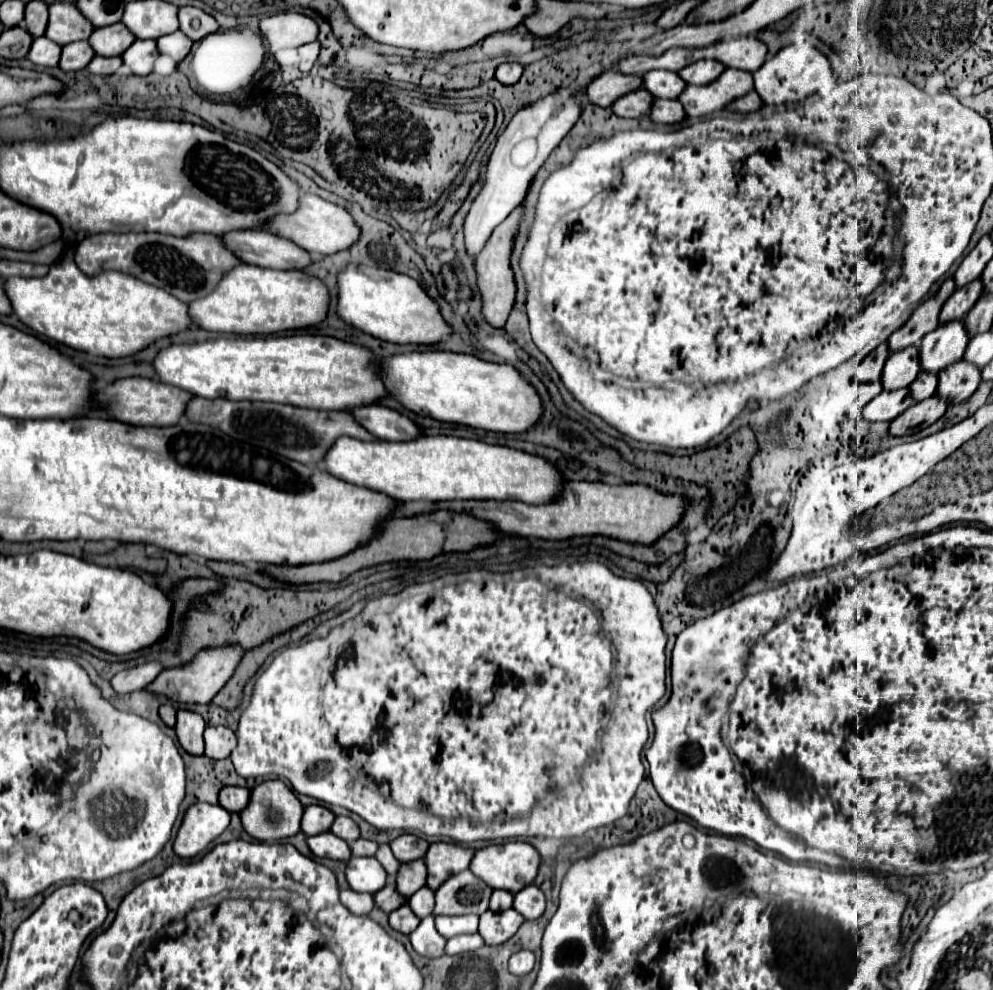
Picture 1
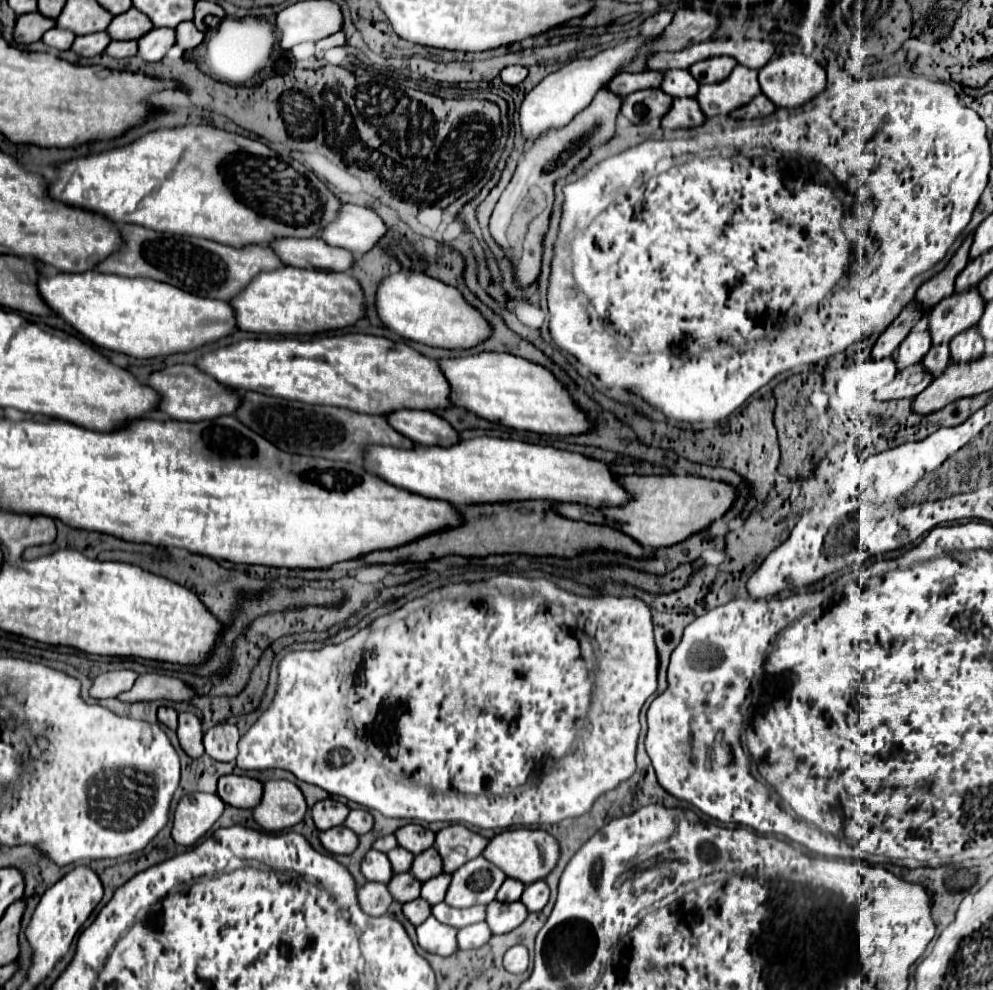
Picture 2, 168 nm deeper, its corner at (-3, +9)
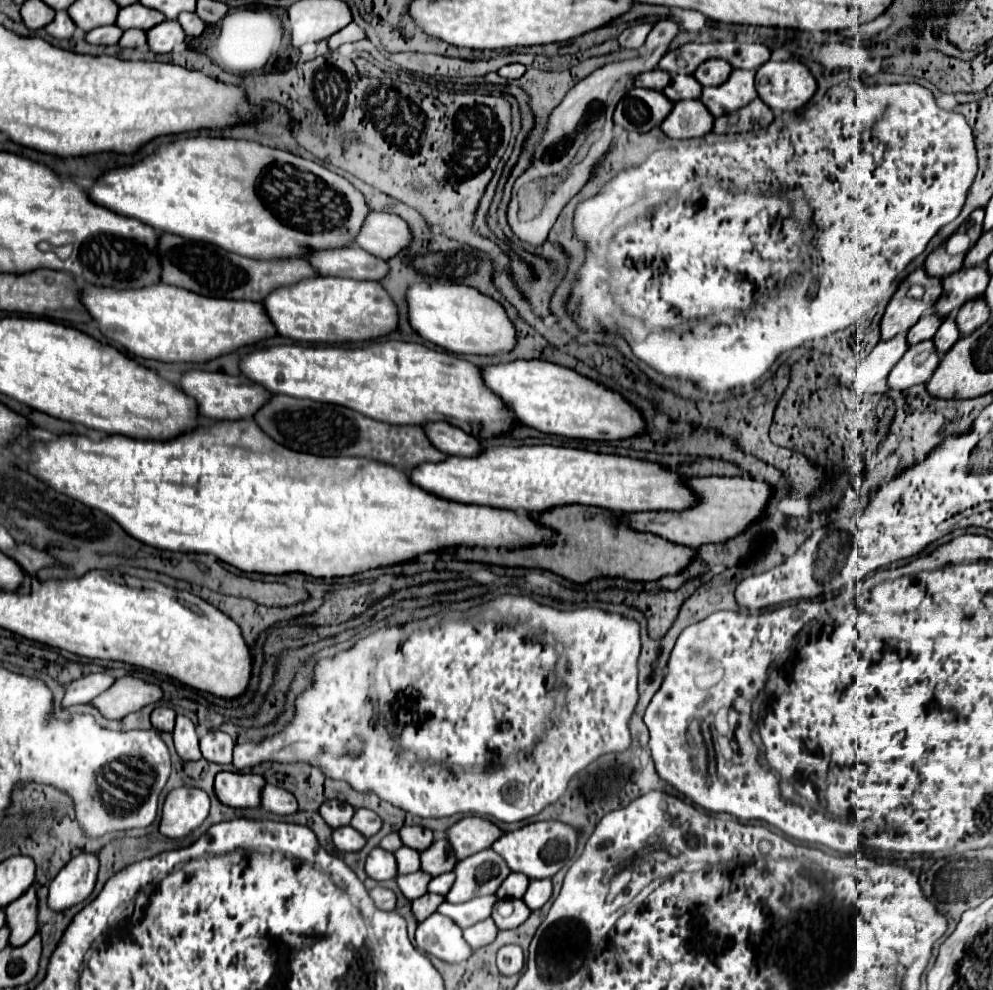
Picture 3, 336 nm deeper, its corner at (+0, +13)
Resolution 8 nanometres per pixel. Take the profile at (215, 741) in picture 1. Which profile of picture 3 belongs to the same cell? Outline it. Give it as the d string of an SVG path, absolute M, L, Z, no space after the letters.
M205 733L201 737L201 753L207 761L211 763L231 763L231 755L233 755L233 739L227 733Z

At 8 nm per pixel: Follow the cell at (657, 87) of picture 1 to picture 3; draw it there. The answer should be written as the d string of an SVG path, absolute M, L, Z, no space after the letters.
M677 75L671 79L671 85L667 85L667 89L663 89L665 97L673 103L685 101L685 99L699 99L701 91L703 91L703 87L691 75Z

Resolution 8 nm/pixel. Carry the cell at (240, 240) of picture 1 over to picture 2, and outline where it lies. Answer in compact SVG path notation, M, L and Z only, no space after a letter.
M280 237L268 245L284 265L308 267L308 269L338 269L346 271L346 265L354 261L352 253L326 245L318 237L298 239L298 237Z

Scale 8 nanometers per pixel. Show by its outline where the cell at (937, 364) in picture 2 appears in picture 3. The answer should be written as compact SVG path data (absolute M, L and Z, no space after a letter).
M951 313L951 315L943 321L943 325L939 327L939 333L935 333L935 337L933 337L935 347L939 347L939 353L941 353L941 355L947 353L947 351L957 343L957 339L961 337L961 333L959 333L957 323L955 323L953 317L955 317L955 313Z

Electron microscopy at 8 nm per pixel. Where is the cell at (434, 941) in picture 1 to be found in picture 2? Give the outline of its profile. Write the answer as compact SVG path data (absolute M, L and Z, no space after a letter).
M428 917L422 925L416 927L418 933L418 945L428 951L428 953L436 953L436 955L452 955L458 945L456 945L456 929L454 927L446 927L442 925L436 917Z

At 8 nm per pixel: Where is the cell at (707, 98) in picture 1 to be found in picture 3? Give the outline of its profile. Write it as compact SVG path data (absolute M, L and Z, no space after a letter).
M735 69L727 83L719 87L705 87L701 101L707 105L707 109L713 113L713 117L721 117L727 113L733 113L735 109L741 109L743 105L751 103L757 97L755 91L755 71Z

